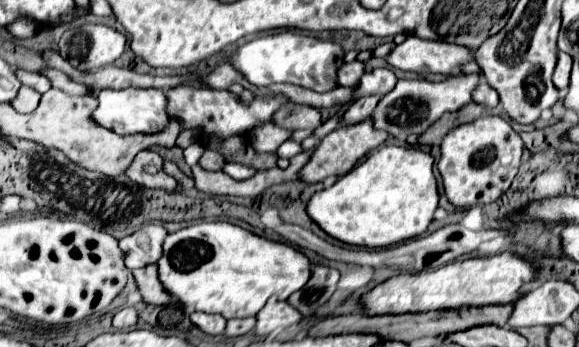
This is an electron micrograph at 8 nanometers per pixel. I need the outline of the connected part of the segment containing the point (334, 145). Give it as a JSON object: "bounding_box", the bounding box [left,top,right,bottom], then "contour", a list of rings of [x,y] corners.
{"bounding_box":[300,118,388,182],"contour":[[[366,118],[366,120],[362,120],[358,124],[352,124],[352,126],[340,126],[320,140],[314,154],[310,156],[310,162],[302,168],[300,174],[306,182],[322,182],[328,176],[344,176],[346,172],[350,172],[356,166],[356,162],[360,158],[364,158],[370,150],[378,148],[386,140],[388,140],[388,134],[376,130],[372,126],[372,118]]]}

